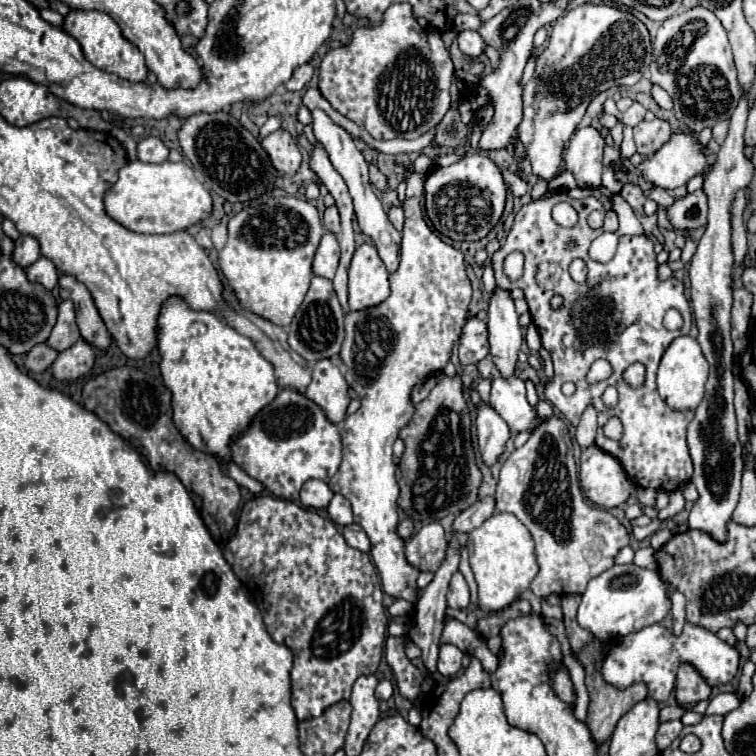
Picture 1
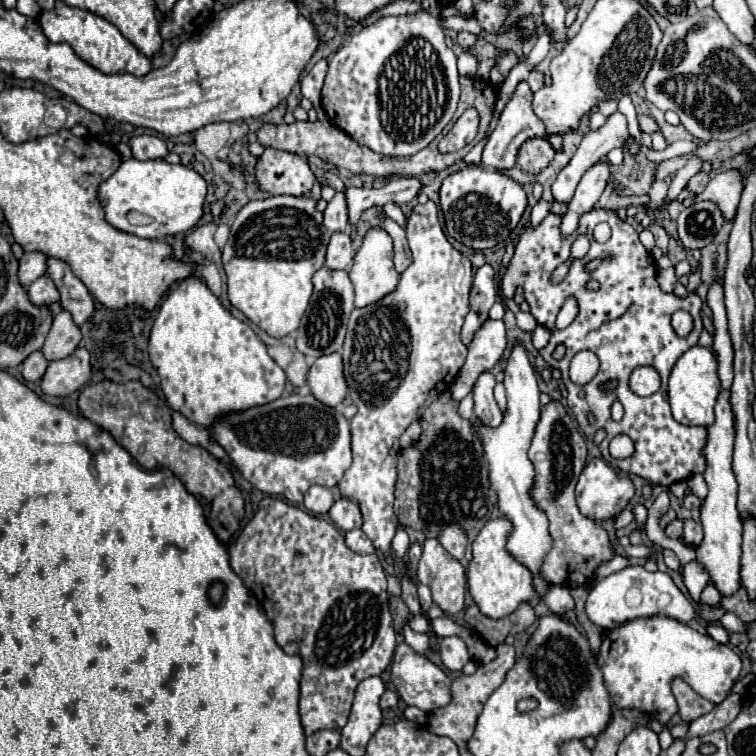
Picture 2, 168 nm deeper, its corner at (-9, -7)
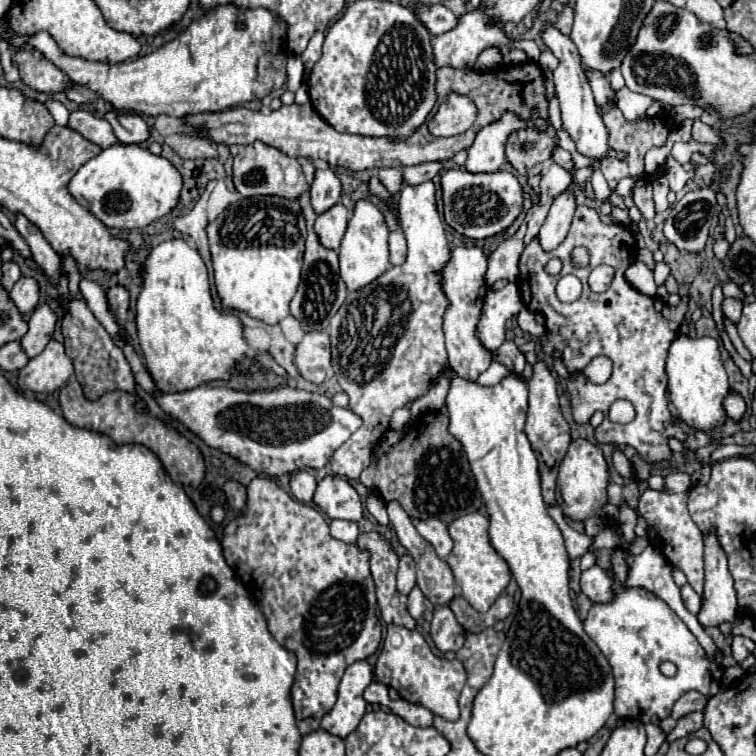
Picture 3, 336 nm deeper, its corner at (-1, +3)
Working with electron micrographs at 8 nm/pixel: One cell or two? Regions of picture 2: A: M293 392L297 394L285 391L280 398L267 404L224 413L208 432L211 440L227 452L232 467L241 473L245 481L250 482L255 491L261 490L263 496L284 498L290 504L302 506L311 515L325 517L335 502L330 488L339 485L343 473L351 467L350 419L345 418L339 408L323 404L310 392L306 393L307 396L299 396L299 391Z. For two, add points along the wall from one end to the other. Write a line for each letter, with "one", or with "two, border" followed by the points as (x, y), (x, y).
A: two, border (329, 489), (324, 485), (312, 485), (303, 495), (302, 505)

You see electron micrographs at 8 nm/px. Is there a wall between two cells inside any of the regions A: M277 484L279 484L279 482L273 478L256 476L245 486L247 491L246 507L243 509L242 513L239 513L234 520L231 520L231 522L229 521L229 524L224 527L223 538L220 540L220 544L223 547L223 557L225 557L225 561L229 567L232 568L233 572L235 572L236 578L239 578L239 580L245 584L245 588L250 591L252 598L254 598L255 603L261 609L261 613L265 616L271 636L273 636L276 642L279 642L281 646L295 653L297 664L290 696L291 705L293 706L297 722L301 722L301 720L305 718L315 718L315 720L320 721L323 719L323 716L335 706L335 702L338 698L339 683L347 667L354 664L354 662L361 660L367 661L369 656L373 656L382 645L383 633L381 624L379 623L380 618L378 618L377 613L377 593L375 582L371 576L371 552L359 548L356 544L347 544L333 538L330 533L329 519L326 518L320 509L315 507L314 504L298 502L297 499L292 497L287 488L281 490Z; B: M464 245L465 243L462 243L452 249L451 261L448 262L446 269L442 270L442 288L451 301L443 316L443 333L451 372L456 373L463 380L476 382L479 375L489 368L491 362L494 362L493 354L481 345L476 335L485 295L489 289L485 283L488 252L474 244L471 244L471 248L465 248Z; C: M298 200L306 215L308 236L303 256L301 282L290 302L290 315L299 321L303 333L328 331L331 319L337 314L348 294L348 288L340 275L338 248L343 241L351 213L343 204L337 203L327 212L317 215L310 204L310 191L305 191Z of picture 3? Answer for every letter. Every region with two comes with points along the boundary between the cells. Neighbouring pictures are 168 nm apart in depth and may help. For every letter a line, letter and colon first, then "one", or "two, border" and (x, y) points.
A: one
B: one
C: two, border (317, 215), (313, 223), (313, 231), (318, 241), (325, 247), (337, 251)

